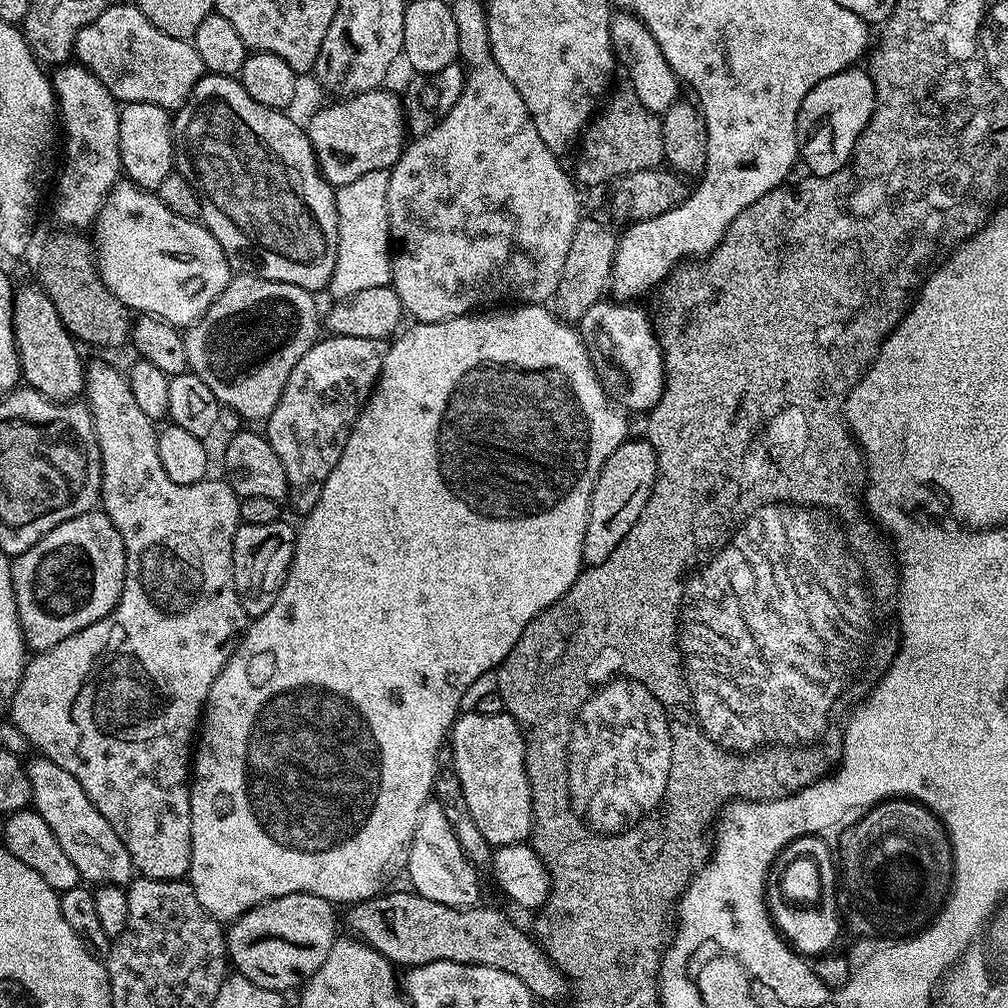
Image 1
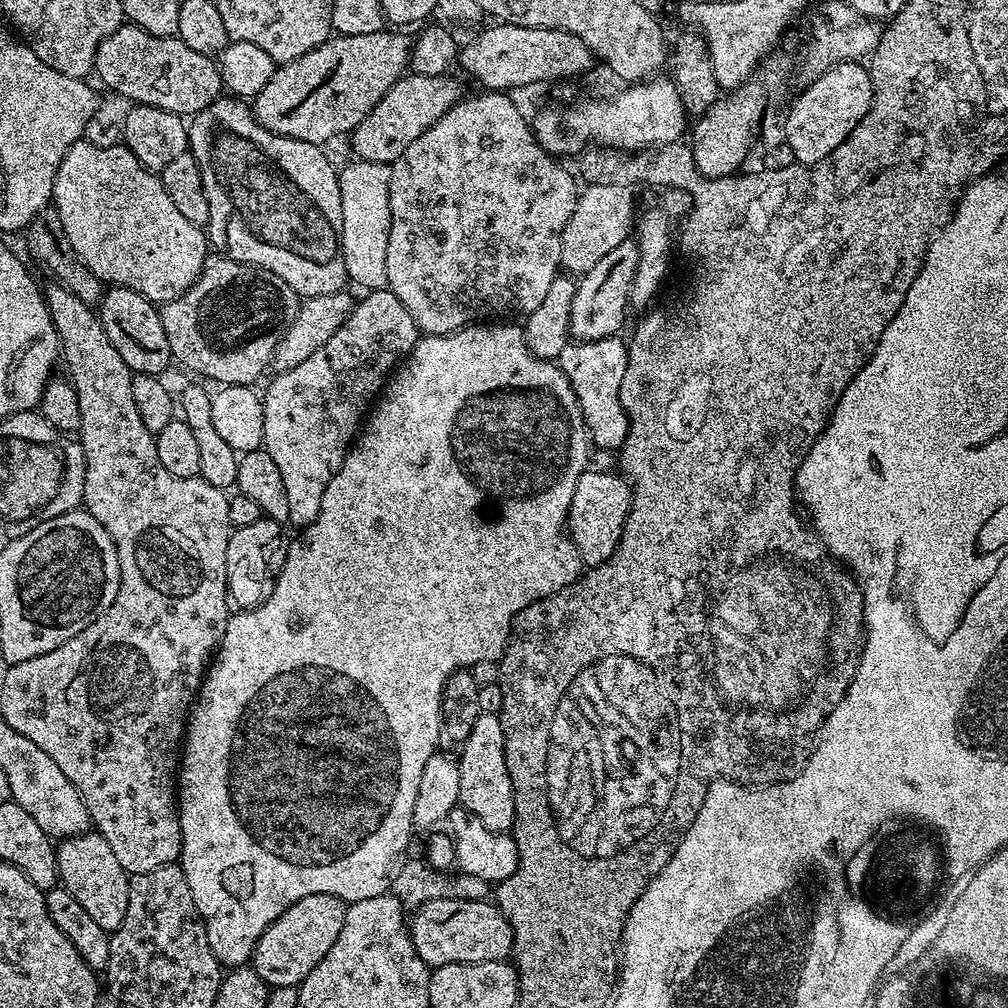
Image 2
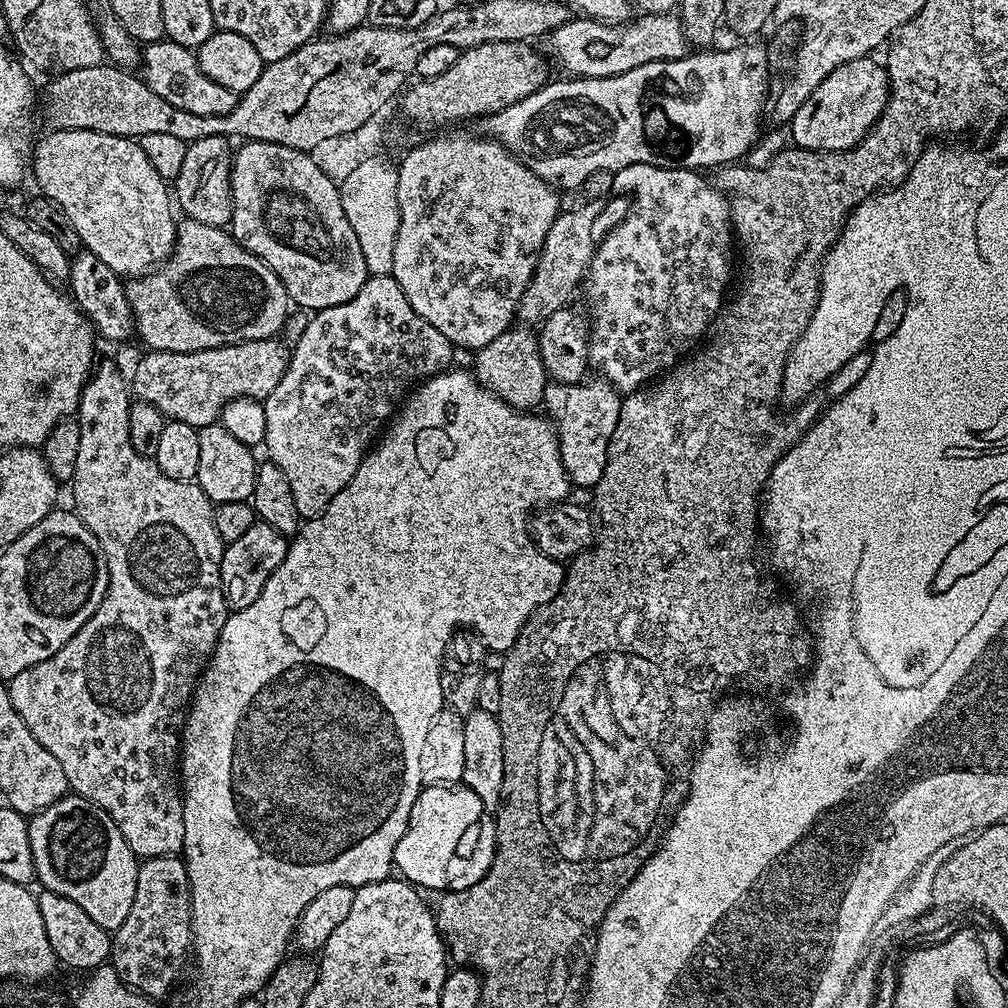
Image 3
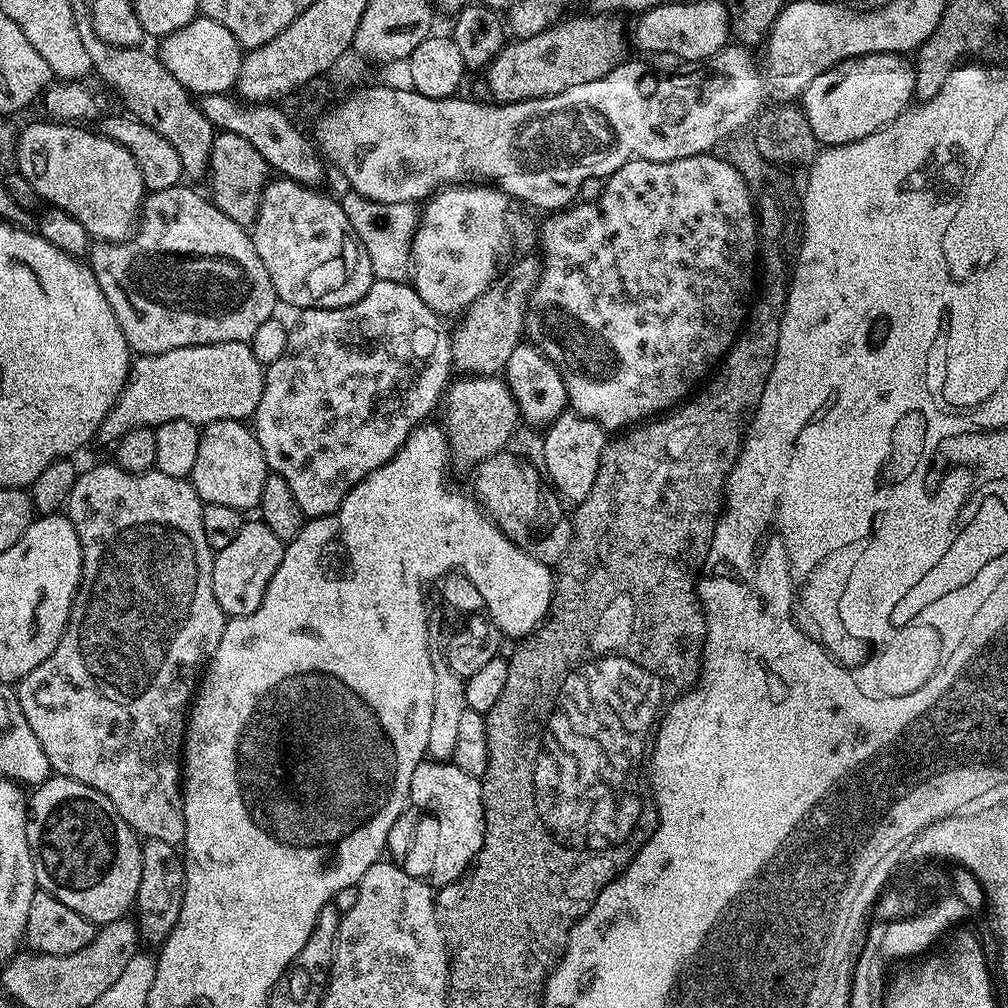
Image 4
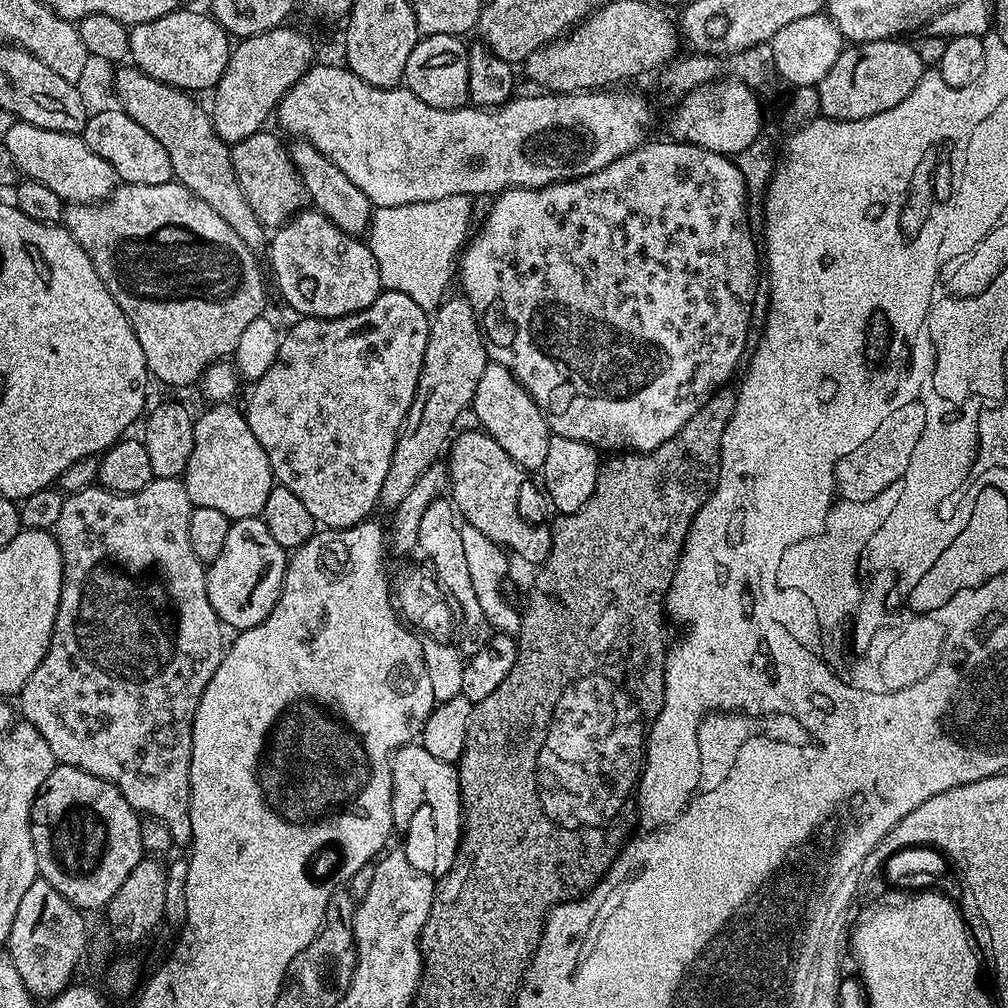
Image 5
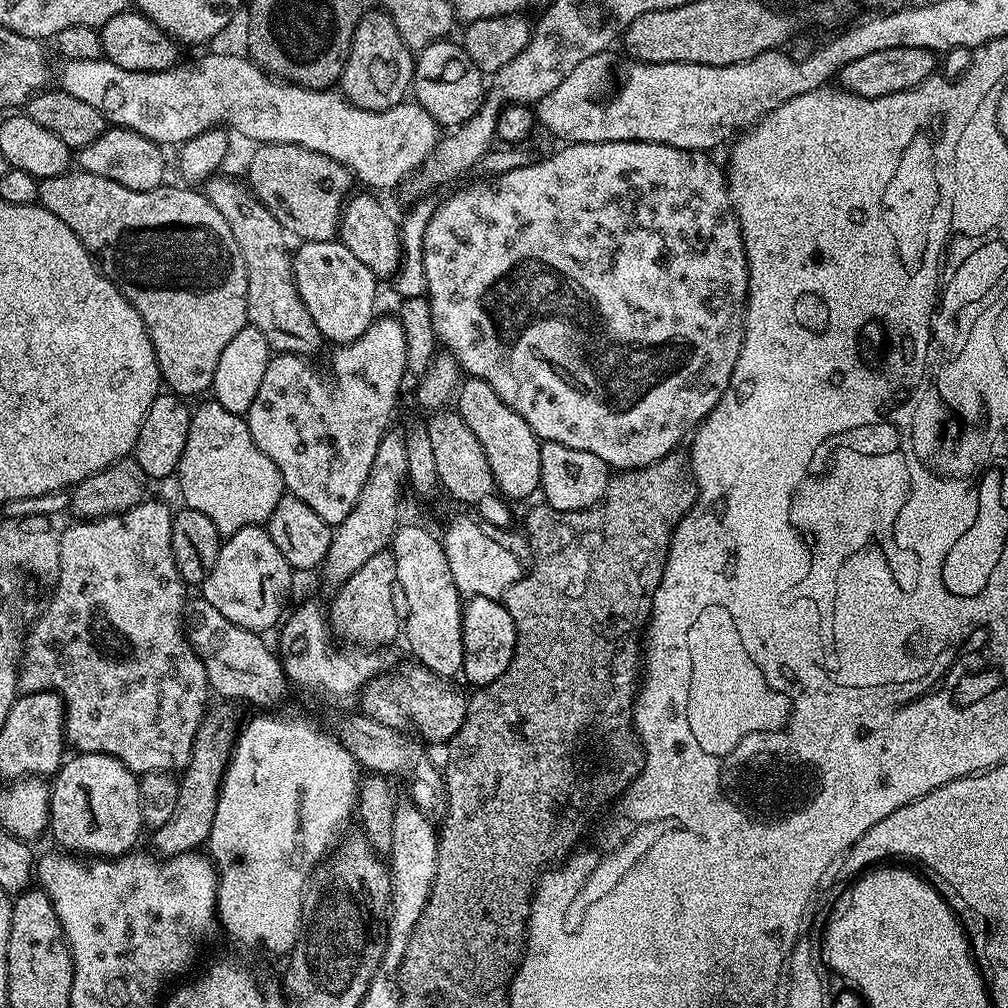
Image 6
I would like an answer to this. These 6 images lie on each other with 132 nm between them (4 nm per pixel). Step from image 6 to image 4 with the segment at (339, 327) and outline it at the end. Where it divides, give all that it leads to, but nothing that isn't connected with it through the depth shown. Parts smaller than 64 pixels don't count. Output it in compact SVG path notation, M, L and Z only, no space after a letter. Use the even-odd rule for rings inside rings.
M287 178L269 179L260 199L260 209L256 221L250 225L250 235L270 282L274 282L277 301L281 305L293 304L296 310L305 308L341 308L358 302L370 290L372 267L366 250L346 218L339 199L327 196L319 187L299 184Z

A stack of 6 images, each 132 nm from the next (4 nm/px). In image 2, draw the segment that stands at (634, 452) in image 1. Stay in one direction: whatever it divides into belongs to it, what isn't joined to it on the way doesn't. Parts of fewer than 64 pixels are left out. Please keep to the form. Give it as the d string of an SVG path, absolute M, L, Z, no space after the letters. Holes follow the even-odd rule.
M586 470L574 486L574 498L568 511L567 535L580 552L581 561L588 568L596 568L614 554L622 538L624 523L632 505L632 486L619 471L592 472Z

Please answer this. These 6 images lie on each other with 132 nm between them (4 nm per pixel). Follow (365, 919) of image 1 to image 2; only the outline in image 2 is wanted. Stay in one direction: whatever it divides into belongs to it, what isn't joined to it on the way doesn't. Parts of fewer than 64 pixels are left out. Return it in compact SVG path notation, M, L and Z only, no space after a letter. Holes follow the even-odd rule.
M438 898L428 901L411 913L408 932L412 935L412 945L426 962L429 969L441 968L447 964L477 964L478 962L504 962L511 957L514 946L514 934L510 922L495 903L487 899L480 901L455 900L454 898Z

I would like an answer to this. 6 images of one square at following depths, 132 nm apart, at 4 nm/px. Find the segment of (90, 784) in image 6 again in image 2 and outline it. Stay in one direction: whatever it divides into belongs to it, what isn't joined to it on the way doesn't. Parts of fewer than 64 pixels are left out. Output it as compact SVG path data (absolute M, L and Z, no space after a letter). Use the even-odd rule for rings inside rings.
M95 830L63 837L56 844L56 861L62 887L78 898L78 903L89 912L94 922L98 922L98 926L102 926L104 932L116 932L118 926L122 926L122 918L126 918L129 875L122 870L114 850L110 850L110 842Z

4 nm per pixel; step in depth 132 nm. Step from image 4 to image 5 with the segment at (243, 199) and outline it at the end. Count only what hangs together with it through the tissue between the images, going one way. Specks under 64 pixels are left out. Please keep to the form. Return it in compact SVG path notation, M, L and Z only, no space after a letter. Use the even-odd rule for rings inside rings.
M268 131L255 132L250 138L231 145L232 165L238 186L242 186L246 202L250 202L250 210L258 214L258 222L262 222L265 229L275 230L305 207L308 194L294 162L288 157L287 147L280 145L279 138Z

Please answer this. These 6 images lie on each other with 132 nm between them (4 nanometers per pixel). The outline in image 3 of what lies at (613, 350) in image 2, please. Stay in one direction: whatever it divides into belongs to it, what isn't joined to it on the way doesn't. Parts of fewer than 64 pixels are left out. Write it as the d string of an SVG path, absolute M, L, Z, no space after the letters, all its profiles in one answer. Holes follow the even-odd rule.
M603 378L589 379L578 384L557 384L550 382L544 387L542 408L550 417L556 437L560 443L562 466L568 472L568 479L580 488L595 489L602 470L606 470L606 454L614 426L620 413L621 393L617 392Z

